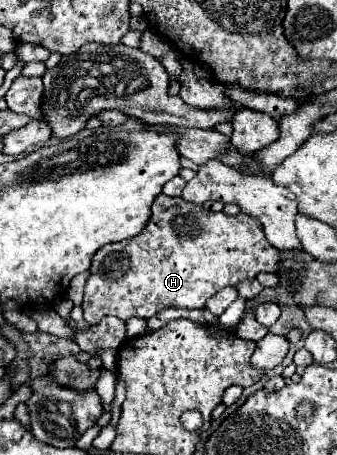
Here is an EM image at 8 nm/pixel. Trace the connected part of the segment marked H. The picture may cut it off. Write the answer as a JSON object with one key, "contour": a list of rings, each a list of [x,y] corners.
{"contour":[[[158,195],[152,205],[148,227],[134,239],[104,245],[90,265],[90,277],[84,289],[84,321],[88,325],[100,323],[102,317],[114,315],[128,321],[130,317],[150,319],[166,307],[202,309],[206,299],[226,285],[238,285],[244,279],[254,279],[258,273],[276,273],[280,265],[280,251],[274,249],[262,231],[262,223],[252,215],[224,215],[206,211],[202,205],[188,203],[182,197]]]}

